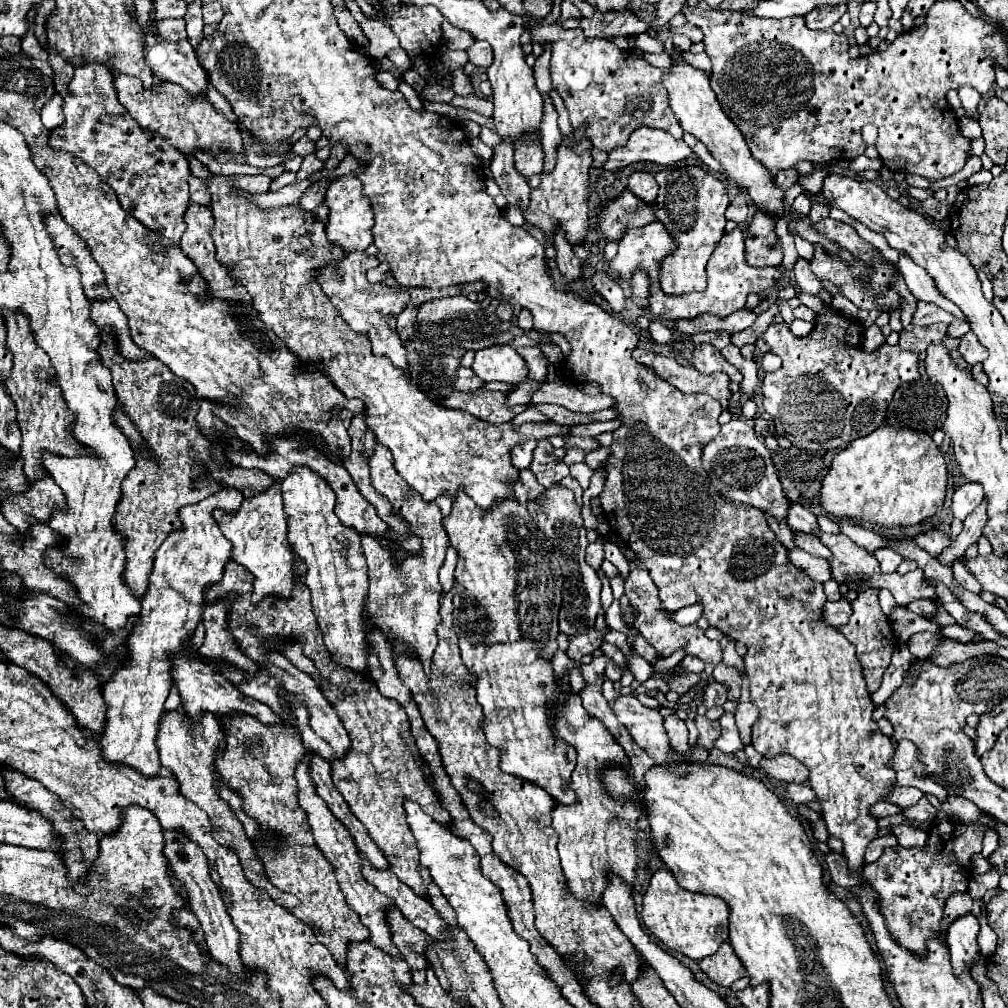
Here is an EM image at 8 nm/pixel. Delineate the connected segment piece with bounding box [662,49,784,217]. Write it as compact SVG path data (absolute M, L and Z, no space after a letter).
M674 49L670 59L672 65L668 67L666 75L662 77L662 85L666 87L666 91L670 93L670 107L680 123L680 127L688 133L692 133L696 139L700 139L708 151L712 153L712 157L726 169L726 173L738 183L738 187L746 189L748 197L760 207L766 209L768 213L774 215L782 215L784 213L784 205L782 205L782 197L784 191L778 189L774 185L774 177L764 169L764 165L760 165L750 149L748 143L744 141L744 135L738 131L738 127L724 115L712 87L710 87L710 75L694 65L690 65L688 61L684 61L682 57L684 53Z

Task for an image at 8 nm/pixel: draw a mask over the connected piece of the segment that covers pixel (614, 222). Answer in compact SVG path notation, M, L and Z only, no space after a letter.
M624 189L616 199L598 207L598 227L604 233L606 241L622 241L622 235L628 229L644 227L656 219L658 203L642 203L642 199L634 197L630 189Z

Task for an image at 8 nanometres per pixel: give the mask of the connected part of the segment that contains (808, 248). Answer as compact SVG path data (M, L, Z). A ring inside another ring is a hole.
M792 234L792 237L794 239L798 255L800 255L801 258L806 259L807 261L810 261L814 253L814 248L812 247L812 245L797 234Z

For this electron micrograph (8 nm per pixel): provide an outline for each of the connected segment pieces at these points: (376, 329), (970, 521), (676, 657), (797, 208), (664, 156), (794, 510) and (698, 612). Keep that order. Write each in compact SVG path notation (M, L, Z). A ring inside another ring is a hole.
M350 253L344 259L340 259L338 263L326 263L326 267L320 267L318 275L314 275L314 279L318 279L318 285L322 287L324 295L328 299L332 299L332 305L338 309L340 317L356 333L364 333L370 339L374 355L390 357L392 363L398 369L402 369L408 379L412 379L408 373L408 361L406 361L408 351L396 333L396 317L410 301L410 293L388 289L384 283L370 283L366 279L366 271L378 267L378 263L380 261L376 257L370 257L366 253Z
M986 503L978 505L964 521L964 529L962 533L954 539L954 543L950 547L946 547L946 551L942 551L942 555L938 555L938 561L940 563L946 563L946 565L952 565L958 557L964 555L964 551L976 543L982 535L982 525L986 523Z
M683 649L676 651L673 655L668 658L659 658L653 666L653 670L662 671L665 669L674 668L684 657L686 652Z
M800 194L793 203L795 217L800 218L809 214L811 207L810 200L805 195Z
M638 127L638 131L630 135L624 147L608 153L608 159L602 167L608 171L616 171L636 161L652 161L656 165L668 167L686 159L690 153L692 149L682 139L672 139L672 135L660 129Z
M798 503L790 505L790 511L788 511L788 519L786 521L788 521L788 527L792 531L798 531L798 533L818 535L818 531L820 531L818 521L816 521L816 515L812 515L808 509L804 509Z
M690 605L690 607L680 609L678 613L672 615L672 619L674 619L678 625L692 625L692 623L696 623L700 617L702 617L702 607L698 607L698 605Z

